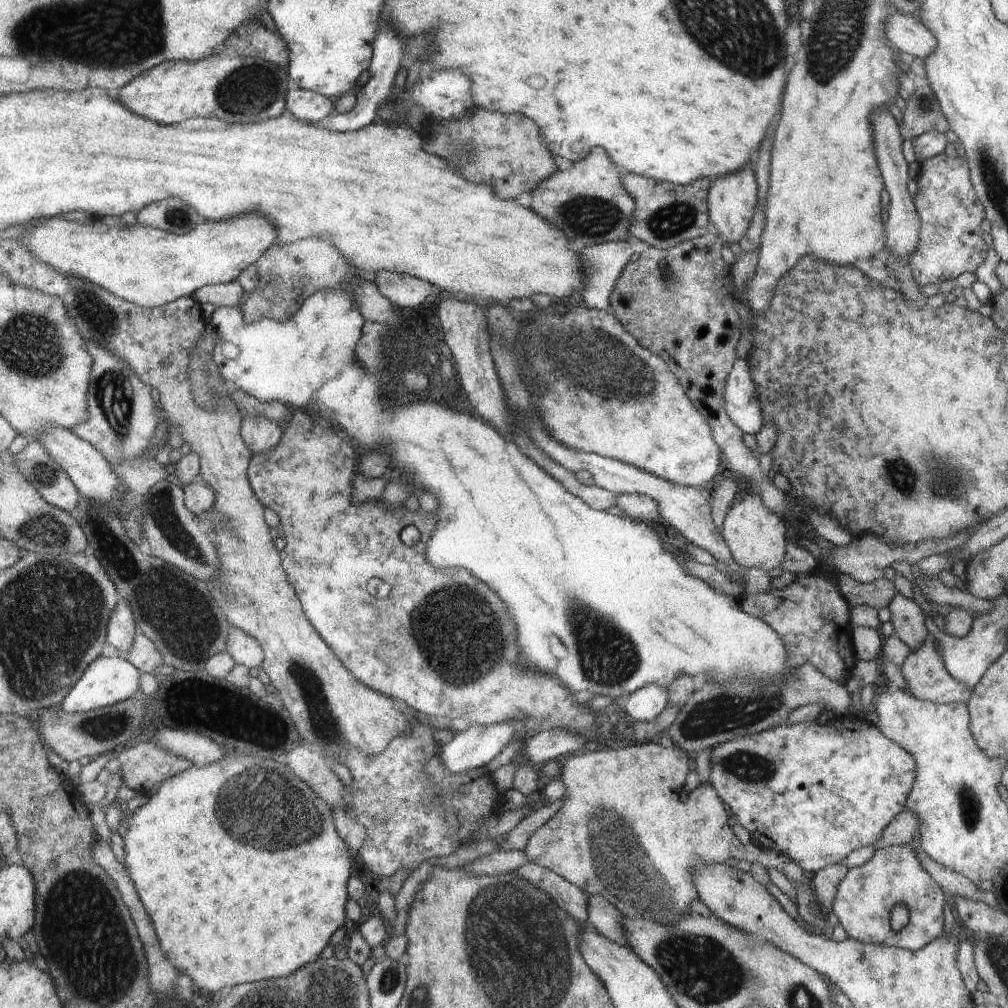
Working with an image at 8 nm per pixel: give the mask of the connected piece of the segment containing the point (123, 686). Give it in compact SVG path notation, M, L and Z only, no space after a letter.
M100 656L90 663L80 680L68 691L66 698L59 706L68 714L85 713L96 709L106 708L113 704L134 698L140 688L140 674L134 665L124 657Z

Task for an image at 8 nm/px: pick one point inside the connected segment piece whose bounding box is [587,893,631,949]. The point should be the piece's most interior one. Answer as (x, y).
(603, 916)

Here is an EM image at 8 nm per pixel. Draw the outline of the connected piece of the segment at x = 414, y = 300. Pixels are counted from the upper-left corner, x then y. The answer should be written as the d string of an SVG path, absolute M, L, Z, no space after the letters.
M390 271L376 272L375 283L390 302L400 308L418 308L437 289L425 280Z

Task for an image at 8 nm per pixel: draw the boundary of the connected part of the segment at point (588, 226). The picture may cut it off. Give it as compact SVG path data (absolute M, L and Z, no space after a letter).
M594 148L586 157L573 162L572 168L558 169L534 186L530 208L552 222L552 226L558 226L570 242L595 245L606 241L628 241L628 227L636 203L624 188L622 172L604 149Z

